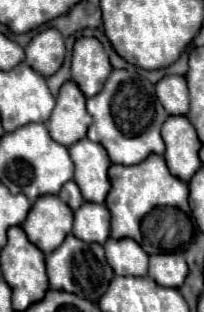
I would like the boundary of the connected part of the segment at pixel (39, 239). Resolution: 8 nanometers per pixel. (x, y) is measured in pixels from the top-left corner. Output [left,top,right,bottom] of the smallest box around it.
[23,196,73,254]

